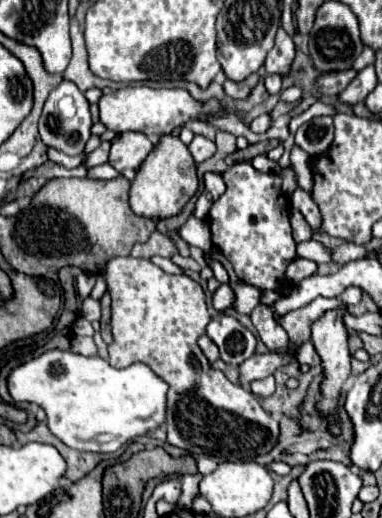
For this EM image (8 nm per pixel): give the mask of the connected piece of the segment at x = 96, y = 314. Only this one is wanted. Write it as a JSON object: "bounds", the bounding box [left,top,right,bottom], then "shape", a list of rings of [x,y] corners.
{"bounds":[81,296,101,322],"shape":[[[91,296],[83,300],[83,308],[81,308],[81,314],[89,320],[89,322],[95,322],[101,318],[101,306],[99,306],[99,300],[93,300]]]}

